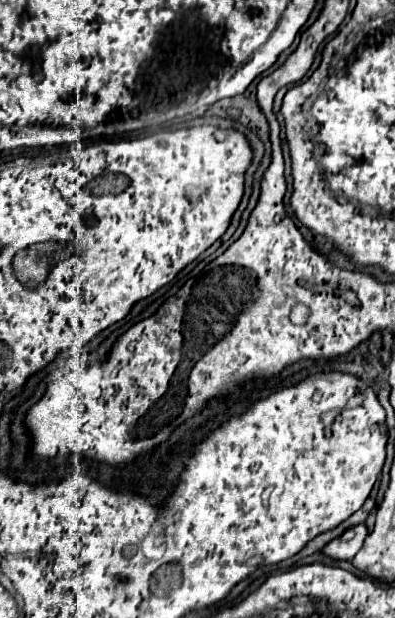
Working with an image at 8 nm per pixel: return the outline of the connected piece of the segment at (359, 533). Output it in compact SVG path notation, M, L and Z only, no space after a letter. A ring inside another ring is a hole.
M361 523L361 525L355 525L351 529L347 529L341 537L329 541L325 547L323 547L323 553L329 557L329 559L337 559L337 561L351 561L357 551L363 547L363 541L367 537L367 527Z

